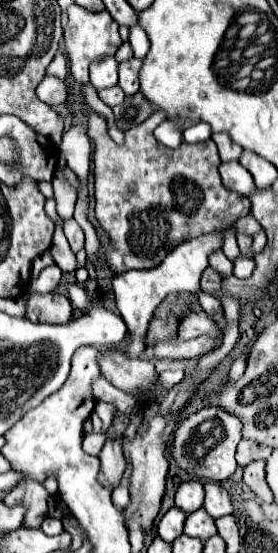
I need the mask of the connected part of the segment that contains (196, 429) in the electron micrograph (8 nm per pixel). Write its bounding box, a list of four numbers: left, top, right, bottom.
[172,406,240,482]

